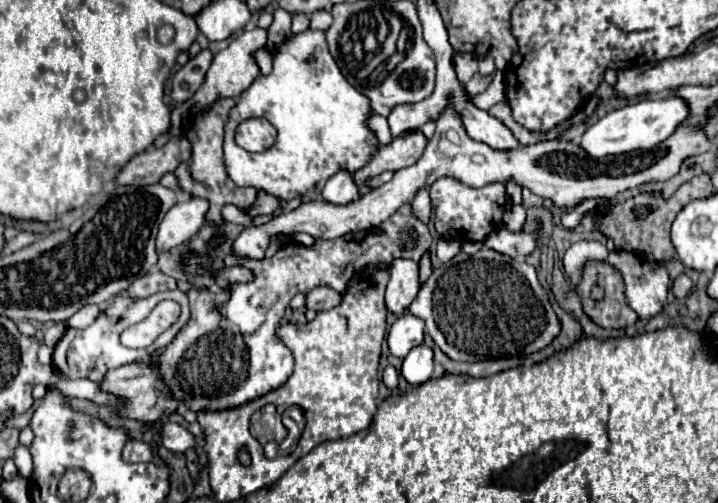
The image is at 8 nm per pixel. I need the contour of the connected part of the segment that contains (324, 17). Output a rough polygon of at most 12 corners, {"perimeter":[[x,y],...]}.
{"perimeter":[[320,10],[310,16],[312,30],[328,30],[330,12]]}

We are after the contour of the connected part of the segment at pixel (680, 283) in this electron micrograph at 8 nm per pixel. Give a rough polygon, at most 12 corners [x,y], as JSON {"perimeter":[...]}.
{"perimeter":[[688,276],[674,280],[676,298],[684,298],[692,290],[692,280]]}

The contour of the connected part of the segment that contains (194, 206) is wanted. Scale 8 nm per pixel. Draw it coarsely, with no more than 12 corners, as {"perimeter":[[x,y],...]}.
{"perimeter":[[184,198],[160,224],[156,250],[190,240],[206,222],[208,202]]}

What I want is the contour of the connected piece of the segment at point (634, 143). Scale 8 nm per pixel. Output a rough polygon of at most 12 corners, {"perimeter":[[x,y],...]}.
{"perimeter":[[676,94],[612,110],[580,146],[594,158],[650,150],[690,118]]}

